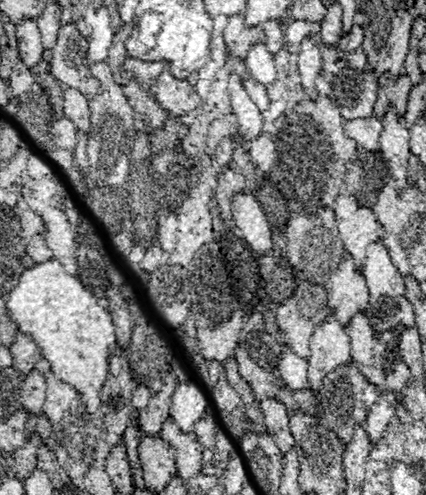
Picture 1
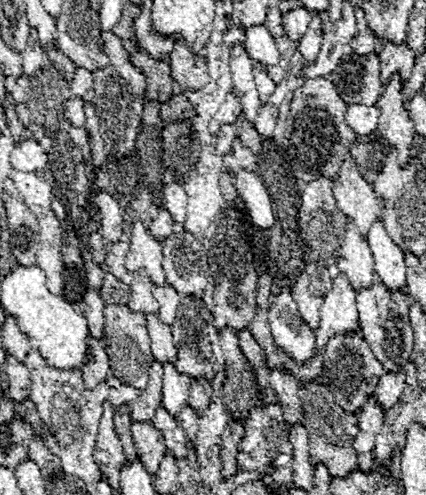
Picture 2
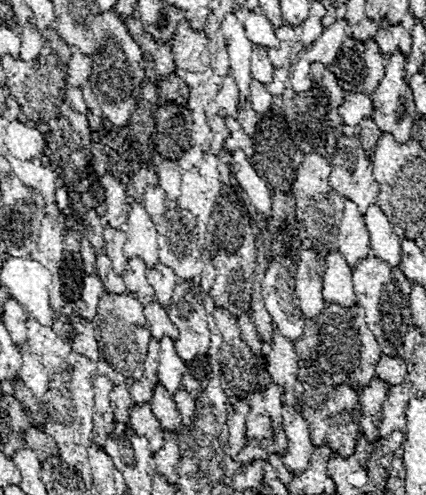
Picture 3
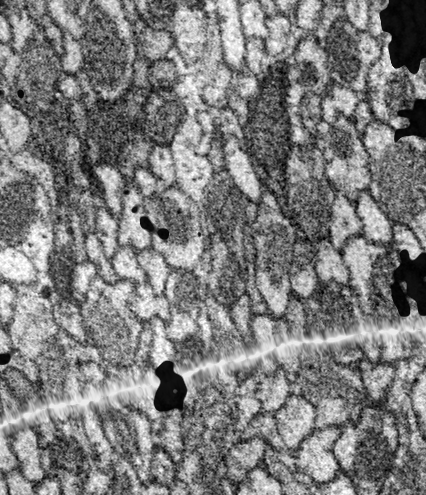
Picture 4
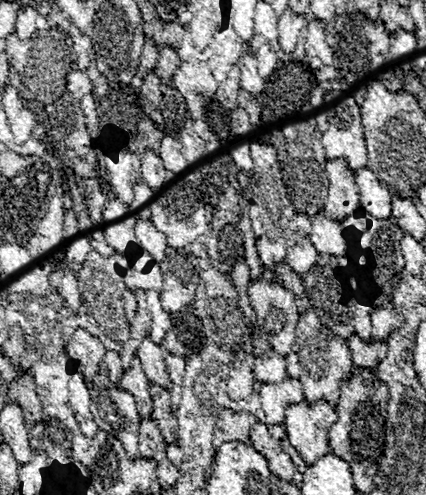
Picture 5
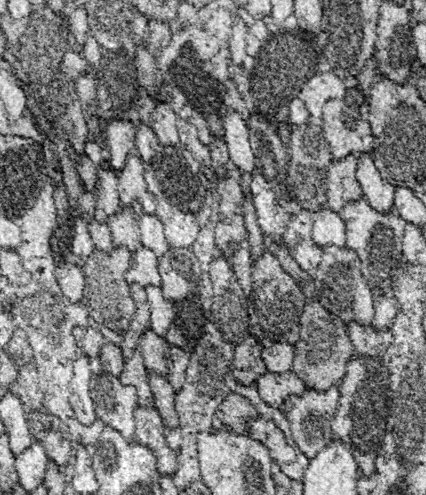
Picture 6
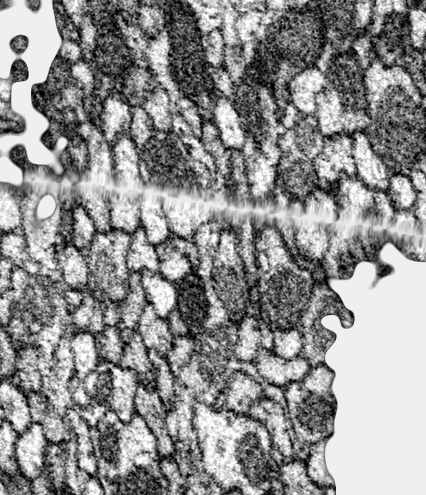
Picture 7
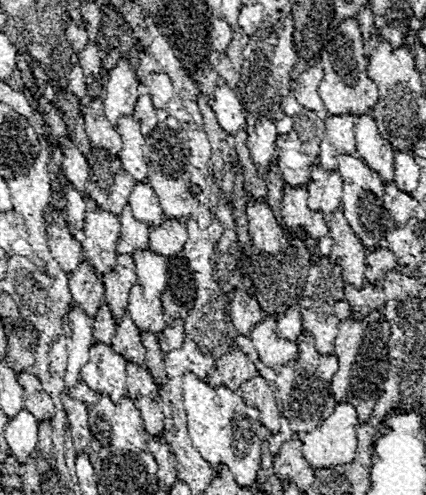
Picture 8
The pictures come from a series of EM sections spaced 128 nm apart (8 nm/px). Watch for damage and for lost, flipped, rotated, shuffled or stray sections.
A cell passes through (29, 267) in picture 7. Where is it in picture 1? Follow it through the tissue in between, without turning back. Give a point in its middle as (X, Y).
(26, 354)

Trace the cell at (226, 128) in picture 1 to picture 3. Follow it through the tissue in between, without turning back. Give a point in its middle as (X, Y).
(225, 105)

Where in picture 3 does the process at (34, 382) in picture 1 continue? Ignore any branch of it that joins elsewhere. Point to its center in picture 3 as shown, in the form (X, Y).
(9, 361)

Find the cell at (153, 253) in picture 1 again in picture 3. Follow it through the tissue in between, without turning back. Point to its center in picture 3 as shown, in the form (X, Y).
(156, 201)

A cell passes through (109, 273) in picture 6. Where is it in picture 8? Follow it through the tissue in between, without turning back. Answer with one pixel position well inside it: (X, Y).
(103, 231)

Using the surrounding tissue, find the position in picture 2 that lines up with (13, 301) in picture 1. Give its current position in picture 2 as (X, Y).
(2, 309)

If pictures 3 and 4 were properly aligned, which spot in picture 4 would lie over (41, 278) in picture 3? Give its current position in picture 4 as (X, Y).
(36, 280)

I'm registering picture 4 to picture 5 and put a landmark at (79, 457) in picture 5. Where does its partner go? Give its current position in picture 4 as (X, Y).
(87, 461)

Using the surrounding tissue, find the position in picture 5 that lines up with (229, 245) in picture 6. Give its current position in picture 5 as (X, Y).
(223, 234)

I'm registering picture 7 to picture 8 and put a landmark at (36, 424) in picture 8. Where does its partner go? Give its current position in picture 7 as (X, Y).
(41, 425)

